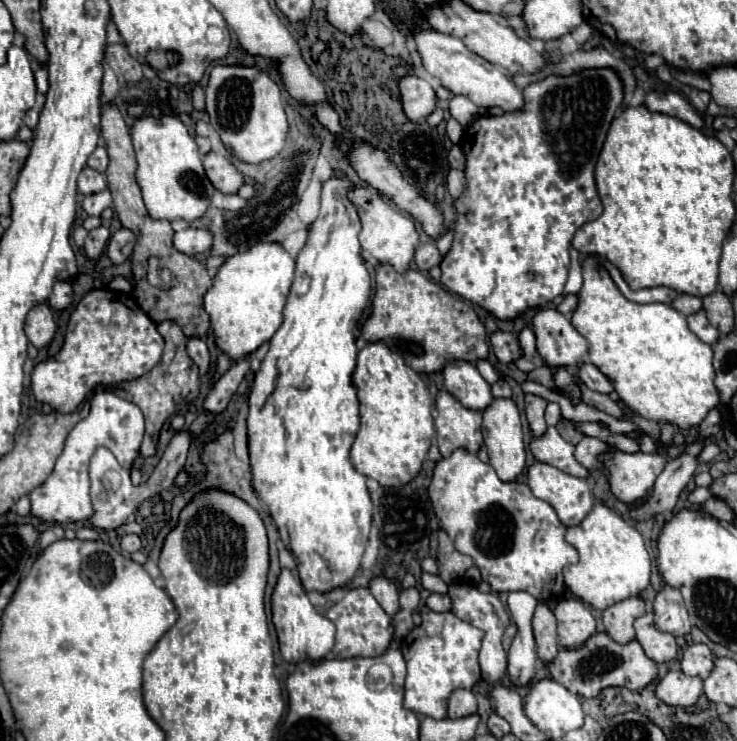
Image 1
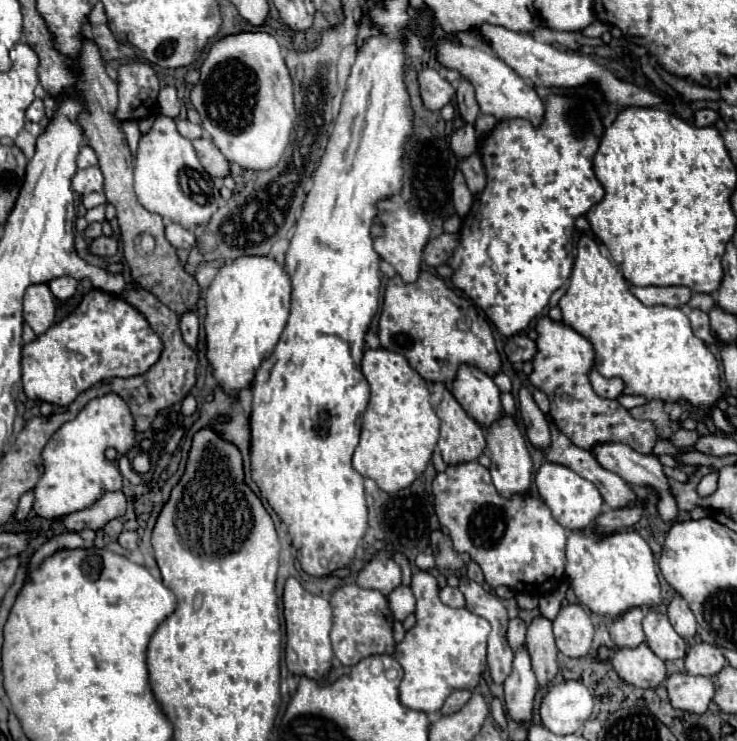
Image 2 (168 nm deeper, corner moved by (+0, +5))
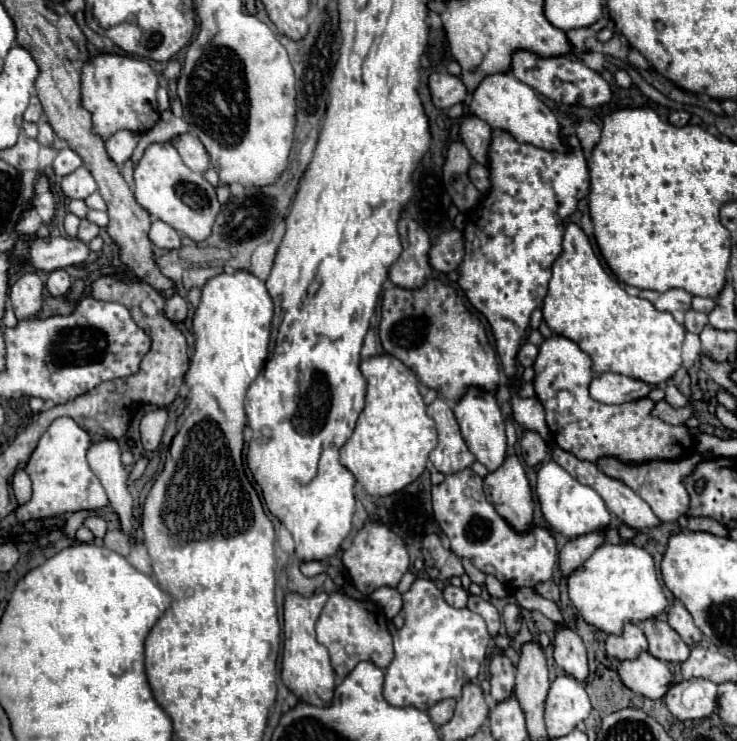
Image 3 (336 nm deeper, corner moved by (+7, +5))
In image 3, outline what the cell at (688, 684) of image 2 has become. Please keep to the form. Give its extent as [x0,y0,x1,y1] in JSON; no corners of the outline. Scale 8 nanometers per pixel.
[664,678,716,720]

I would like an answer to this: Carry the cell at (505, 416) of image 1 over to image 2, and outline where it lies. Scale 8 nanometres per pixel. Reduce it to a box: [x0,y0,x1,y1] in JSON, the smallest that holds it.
[487,416,533,496]

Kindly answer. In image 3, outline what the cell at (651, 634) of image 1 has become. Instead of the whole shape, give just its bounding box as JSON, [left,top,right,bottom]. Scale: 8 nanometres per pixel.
[642,620,690,662]

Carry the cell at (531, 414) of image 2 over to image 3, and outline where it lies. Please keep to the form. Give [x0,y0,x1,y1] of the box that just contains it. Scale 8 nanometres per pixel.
[520,432,548,466]

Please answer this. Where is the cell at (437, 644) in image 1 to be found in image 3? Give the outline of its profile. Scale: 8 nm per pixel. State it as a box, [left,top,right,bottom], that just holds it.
[384,578,490,710]

